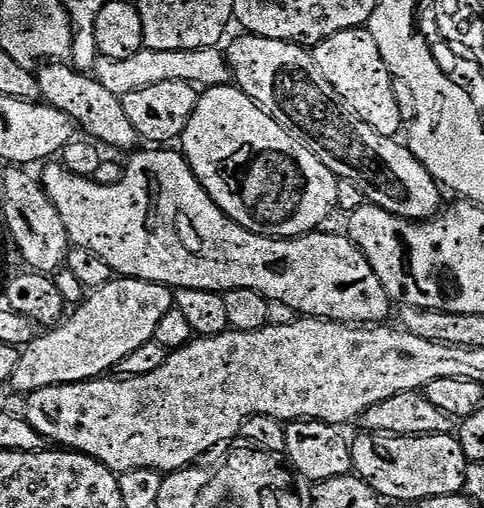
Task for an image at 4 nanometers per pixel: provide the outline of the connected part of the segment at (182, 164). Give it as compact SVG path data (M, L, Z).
M137 145L133 147L121 159L121 172L117 175L117 180L110 187L96 187L93 181L84 179L68 179L60 173L53 173L47 188L53 201L57 204L57 209L61 214L61 220L65 223L66 236L72 242L78 243L83 249L89 249L91 253L97 253L103 257L103 261L114 272L123 275L134 275L140 279L151 279L154 283L174 287L202 287L205 290L234 291L237 287L255 289L259 293L266 295L270 301L286 303L290 309L297 313L304 313L309 317L369 317L373 310L381 303L383 288L381 279L377 276L377 270L371 265L369 258L355 239L350 234L340 235L337 231L325 231L329 229L318 229L315 231L302 231L299 235L267 235L264 231L253 231L245 226L230 214L224 206L210 191L203 185L201 179L195 173L189 161L189 156L177 145Z

